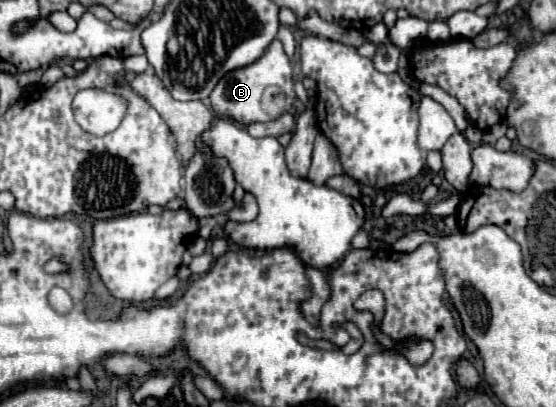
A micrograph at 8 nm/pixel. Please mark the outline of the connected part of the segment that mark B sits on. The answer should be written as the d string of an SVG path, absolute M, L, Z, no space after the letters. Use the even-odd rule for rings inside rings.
M272 40L272 44L266 48L266 52L256 62L222 76L222 80L216 84L216 88L210 94L210 102L212 102L216 116L232 118L244 126L252 124L252 122L268 122L268 120L272 120L272 114L266 112L266 108L264 108L266 104L262 102L262 96L264 96L266 88L280 86L284 82L292 82L292 64L282 48L282 42Z

